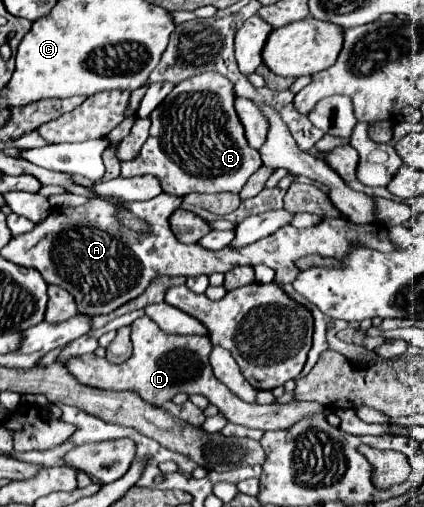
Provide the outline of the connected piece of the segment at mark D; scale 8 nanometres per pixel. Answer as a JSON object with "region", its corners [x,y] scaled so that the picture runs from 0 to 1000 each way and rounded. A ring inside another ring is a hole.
{"region":[[[347,623],[323,627],[309,639],[309,675],[314,675],[314,698],[290,718],[262,718],[248,706],[229,706],[224,698],[200,698],[186,706],[167,706],[153,726],[205,761],[224,761],[238,769],[318,769],[333,777],[337,789],[380,801],[399,789],[408,789],[413,777],[479,777],[493,785],[498,797],[507,797],[521,817],[535,821],[540,832],[611,844],[620,852],[630,848],[677,848],[696,840],[696,832],[715,828],[719,821],[762,813],[771,805],[752,801],[748,793],[686,793],[686,797],[583,797],[564,789],[526,753],[517,753],[498,730],[493,718],[493,694],[498,694],[498,671],[483,663],[403,663],[370,647],[366,635],[356,635]]]}

